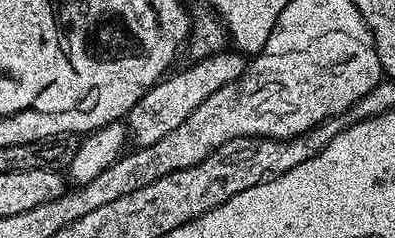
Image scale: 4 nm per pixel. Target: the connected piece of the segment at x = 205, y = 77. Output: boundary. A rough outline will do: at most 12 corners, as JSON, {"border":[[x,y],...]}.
{"border":[[235,49],[196,58],[154,83],[125,116],[139,147],[237,82]]}

